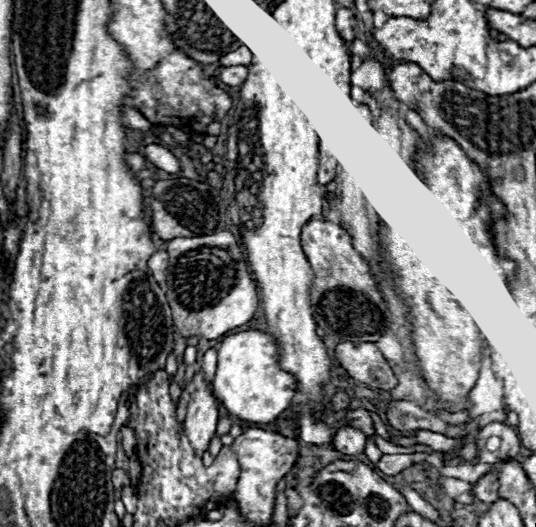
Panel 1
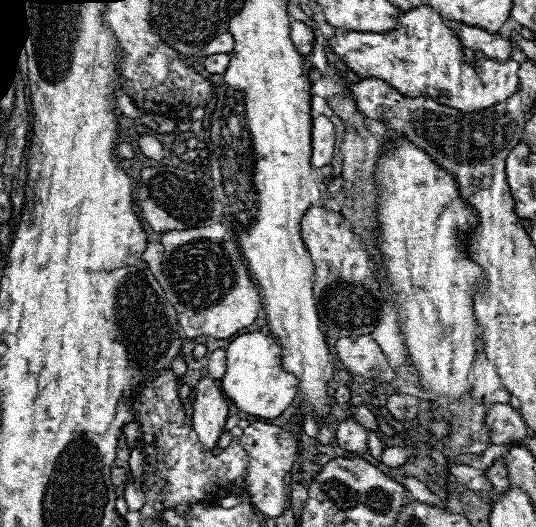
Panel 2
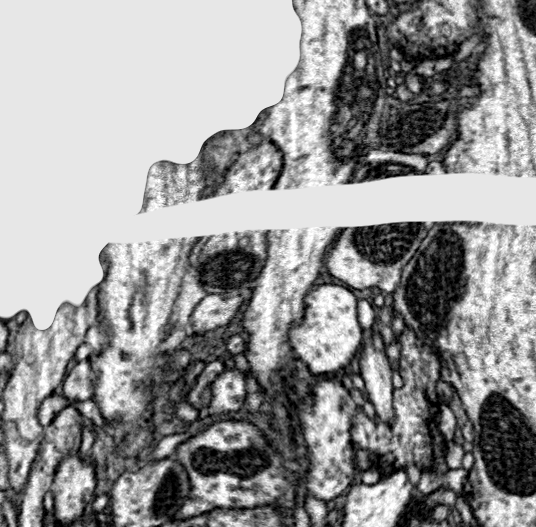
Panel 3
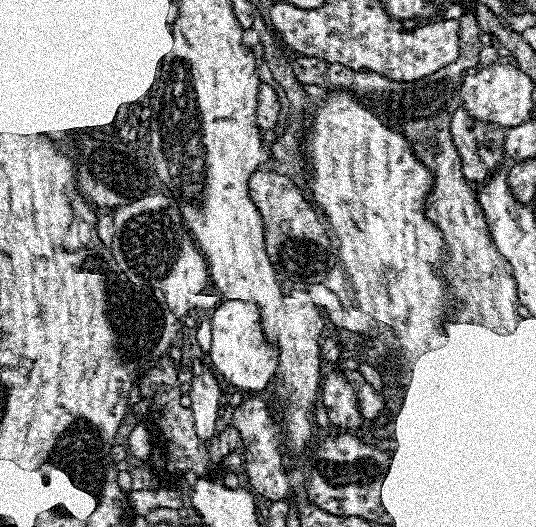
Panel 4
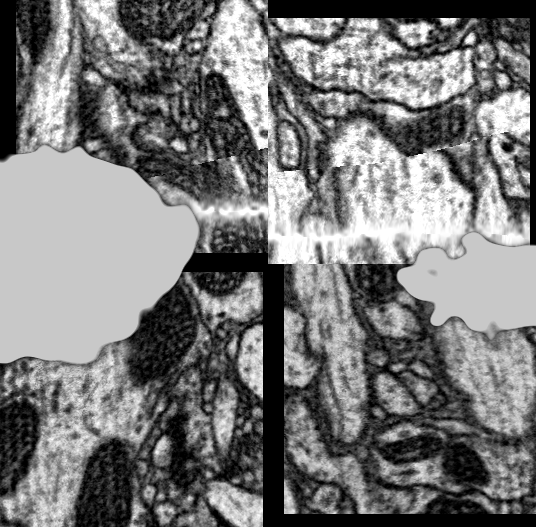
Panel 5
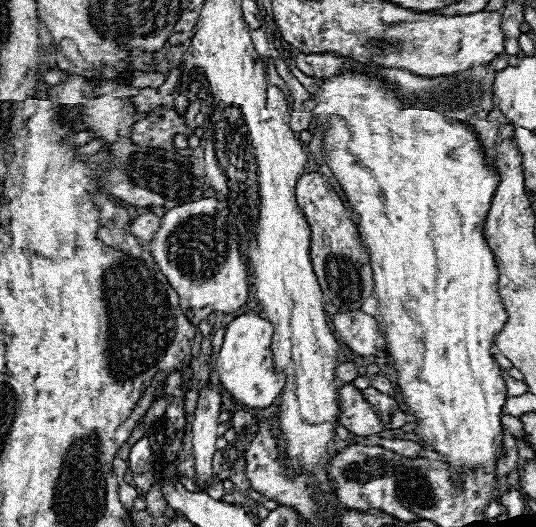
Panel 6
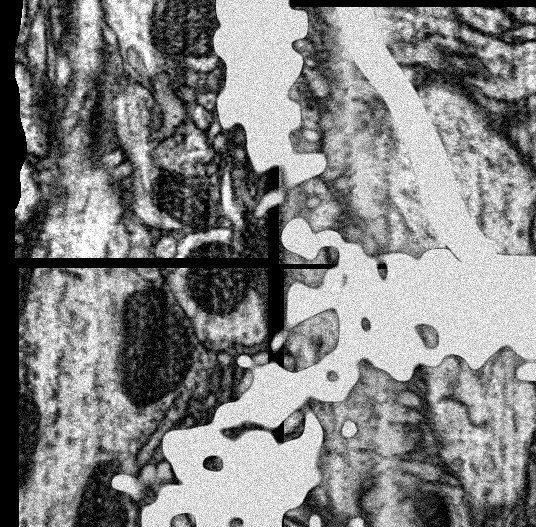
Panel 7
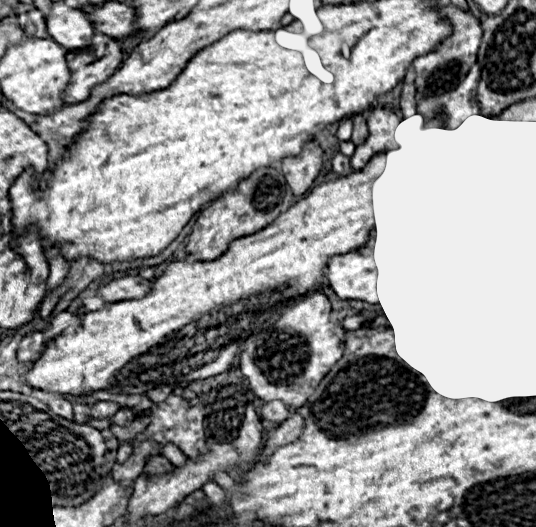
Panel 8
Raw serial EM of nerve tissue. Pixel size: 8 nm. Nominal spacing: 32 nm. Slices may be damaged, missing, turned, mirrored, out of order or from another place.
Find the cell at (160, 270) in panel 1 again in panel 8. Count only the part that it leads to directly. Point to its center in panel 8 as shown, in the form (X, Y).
(274, 411)

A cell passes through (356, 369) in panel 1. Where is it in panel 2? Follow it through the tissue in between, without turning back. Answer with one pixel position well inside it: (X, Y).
(361, 356)

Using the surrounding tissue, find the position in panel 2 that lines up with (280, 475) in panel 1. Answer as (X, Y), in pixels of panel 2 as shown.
(285, 467)

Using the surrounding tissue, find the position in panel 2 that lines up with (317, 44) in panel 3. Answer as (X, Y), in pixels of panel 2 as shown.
(273, 108)

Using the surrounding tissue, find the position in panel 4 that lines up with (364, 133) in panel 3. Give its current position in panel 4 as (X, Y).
(171, 171)

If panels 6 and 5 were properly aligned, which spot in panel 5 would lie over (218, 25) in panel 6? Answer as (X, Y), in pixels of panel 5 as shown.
(234, 35)

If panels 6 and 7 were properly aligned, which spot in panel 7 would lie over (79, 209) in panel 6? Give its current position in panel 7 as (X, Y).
(115, 230)

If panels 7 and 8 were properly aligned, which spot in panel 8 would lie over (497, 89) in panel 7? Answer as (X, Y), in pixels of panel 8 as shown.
(34, 165)

